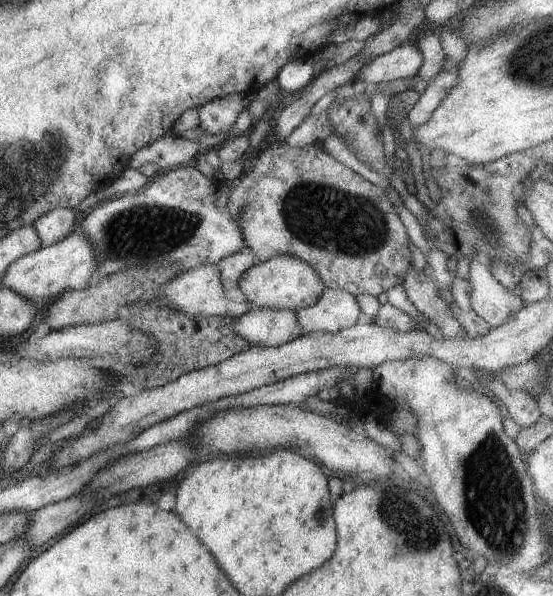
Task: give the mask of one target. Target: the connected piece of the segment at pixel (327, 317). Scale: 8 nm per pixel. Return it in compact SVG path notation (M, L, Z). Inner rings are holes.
M325 288L316 304L297 311L297 323L306 335L315 332L337 333L352 328L360 312L353 294L347 290Z

